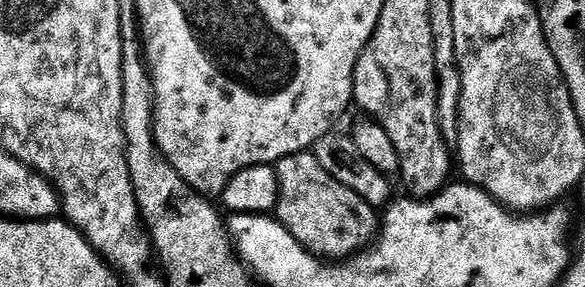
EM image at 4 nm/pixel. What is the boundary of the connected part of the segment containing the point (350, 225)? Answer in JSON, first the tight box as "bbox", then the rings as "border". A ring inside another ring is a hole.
{"bbox":[275,151,378,258],"border":[[[315,151],[295,152],[276,165],[278,202],[275,219],[280,221],[303,248],[321,258],[347,258],[366,248],[378,232],[378,212],[350,186],[342,186],[338,178],[330,178],[322,170]]]}

